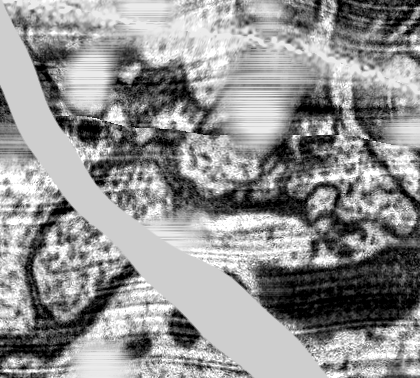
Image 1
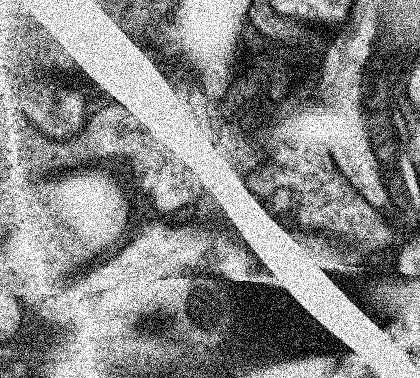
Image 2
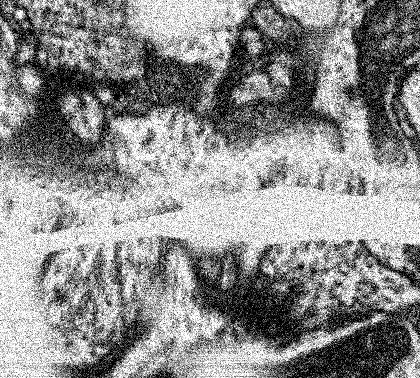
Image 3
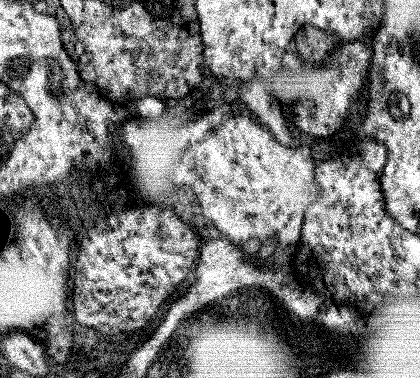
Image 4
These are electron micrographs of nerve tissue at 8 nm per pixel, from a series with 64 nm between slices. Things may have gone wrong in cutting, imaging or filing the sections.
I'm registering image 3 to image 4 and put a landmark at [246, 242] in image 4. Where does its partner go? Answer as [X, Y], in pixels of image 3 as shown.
[201, 263]

